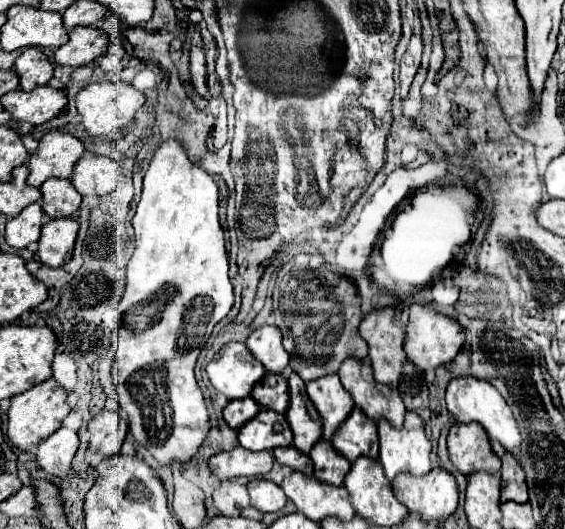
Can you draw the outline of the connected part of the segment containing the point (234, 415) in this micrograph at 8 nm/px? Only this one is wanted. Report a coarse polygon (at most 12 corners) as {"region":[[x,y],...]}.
{"region":[[253,397],[229,401],[223,417],[241,429],[257,413]]}

